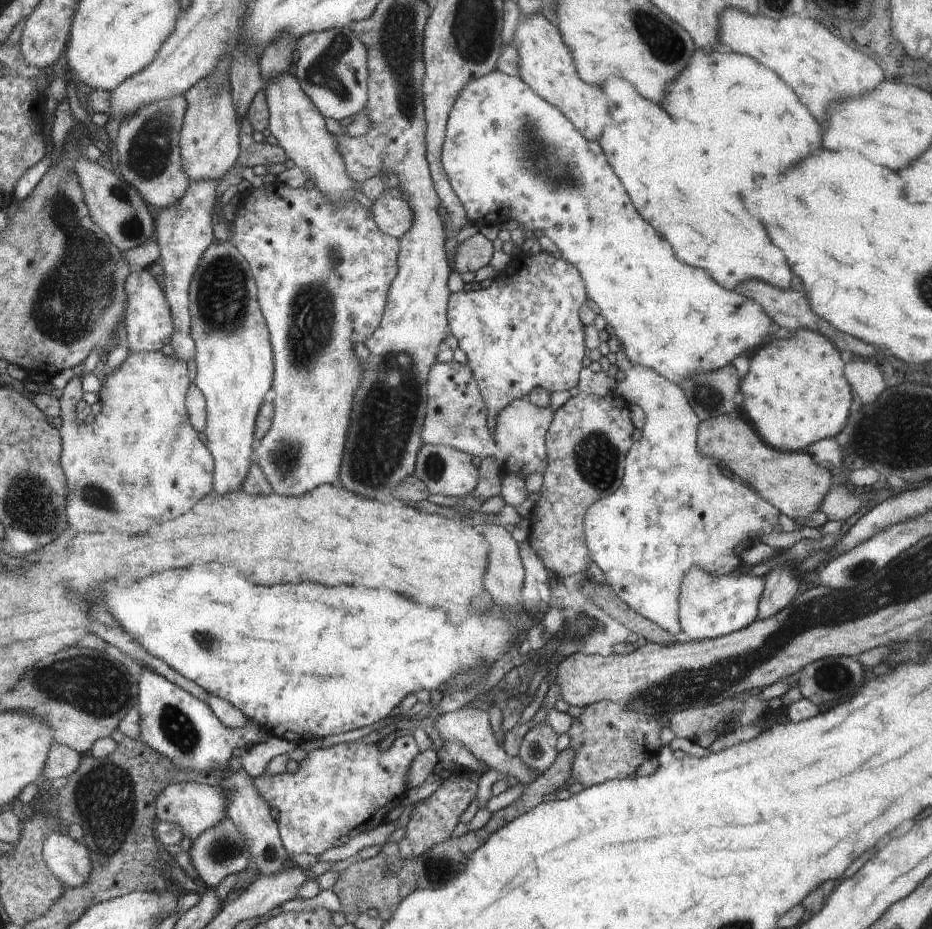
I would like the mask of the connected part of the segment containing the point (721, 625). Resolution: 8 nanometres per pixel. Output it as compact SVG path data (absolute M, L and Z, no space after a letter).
M694 566L685 576L682 582L681 594L678 598L678 614L680 615L681 629L684 631L682 637L690 641L708 640L724 637L727 634L745 629L758 619L760 614L760 600L764 596L764 576L752 576L747 569L735 571L734 574L714 575L709 571Z

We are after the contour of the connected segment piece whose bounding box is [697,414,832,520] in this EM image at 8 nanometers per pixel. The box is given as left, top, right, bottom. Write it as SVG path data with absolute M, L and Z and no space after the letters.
M724 414L701 421L697 440L698 450L702 454L714 458L714 462L728 472L737 474L742 482L749 482L766 502L773 503L788 518L800 520L802 516L804 520L804 516L810 516L816 508L820 508L830 488L830 472L824 466L816 464L811 454L807 451L789 452L770 448L742 420L742 416L732 418Z

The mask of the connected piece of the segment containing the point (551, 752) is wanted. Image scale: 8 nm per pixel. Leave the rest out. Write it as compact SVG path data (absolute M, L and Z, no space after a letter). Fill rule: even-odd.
M546 722L532 727L522 739L519 748L520 760L538 775L552 766L554 759L558 756L556 741L559 737L552 726Z

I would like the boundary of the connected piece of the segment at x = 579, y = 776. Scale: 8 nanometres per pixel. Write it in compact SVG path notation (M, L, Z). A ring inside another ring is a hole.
M598 701L585 706L584 712L573 718L567 732L571 740L569 748L575 754L571 776L584 789L613 779L634 777L644 762L659 756L662 729L652 715L626 710L615 702Z

